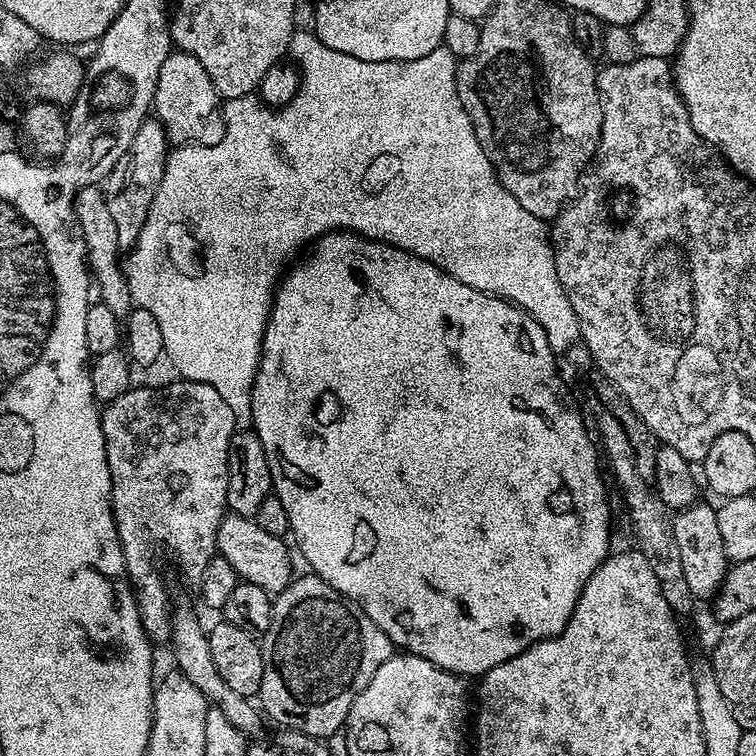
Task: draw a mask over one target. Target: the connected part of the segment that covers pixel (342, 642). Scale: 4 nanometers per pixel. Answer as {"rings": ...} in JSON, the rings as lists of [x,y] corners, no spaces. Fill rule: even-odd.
{"rings":[[[314,574],[307,575],[308,576],[297,575],[292,583],[289,584],[288,588],[282,590],[272,601],[270,630],[266,630],[260,640],[264,669],[262,670],[262,686],[258,693],[258,704],[262,709],[263,715],[267,717],[267,719],[269,716],[274,723],[280,724],[276,726],[279,726],[281,729],[301,732],[307,736],[325,738],[335,732],[341,731],[341,729],[345,727],[348,715],[350,714],[350,706],[354,702],[356,693],[366,690],[370,678],[374,678],[374,670],[378,670],[378,666],[382,666],[382,662],[386,662],[394,655],[394,645],[389,636],[382,630],[378,630],[378,626],[374,626],[374,622],[370,622],[368,615],[365,614],[353,600],[347,600],[345,596],[338,594],[338,590],[334,590],[334,586],[330,586],[322,578],[318,578]]]}

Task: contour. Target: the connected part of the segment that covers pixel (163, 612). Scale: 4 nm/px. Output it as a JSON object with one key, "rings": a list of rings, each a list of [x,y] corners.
{"rings":[[[175,381],[165,392],[130,390],[122,398],[103,405],[100,425],[106,442],[108,469],[112,475],[112,517],[118,530],[128,579],[134,585],[140,621],[153,645],[167,641],[172,634],[172,617],[168,608],[168,588],[156,565],[156,552],[169,548],[180,563],[180,572],[192,582],[199,581],[206,562],[217,555],[218,526],[223,522],[228,506],[228,451],[230,438],[236,431],[234,410],[226,406],[226,398],[206,386],[206,382]]]}

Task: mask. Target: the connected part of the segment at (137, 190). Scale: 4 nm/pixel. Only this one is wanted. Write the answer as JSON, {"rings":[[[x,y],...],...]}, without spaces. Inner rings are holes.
{"rings":[[[149,118],[138,126],[134,138],[130,138],[130,146],[126,146],[126,154],[114,162],[114,170],[102,181],[106,207],[114,218],[114,227],[118,229],[118,242],[121,249],[128,250],[135,245],[140,236],[142,226],[146,222],[148,207],[154,200],[154,194],[162,182],[162,174],[166,170],[170,141],[164,133],[160,121]]]}

